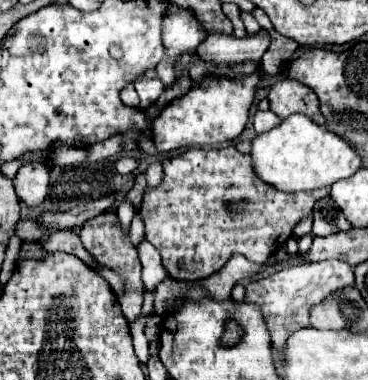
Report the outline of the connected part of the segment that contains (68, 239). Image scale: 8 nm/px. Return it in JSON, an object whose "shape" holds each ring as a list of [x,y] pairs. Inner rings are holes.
{"shape":[[[54,229],[54,243],[46,243],[46,251],[68,251],[80,257],[86,265],[96,265],[92,253],[82,245],[78,229]]]}

